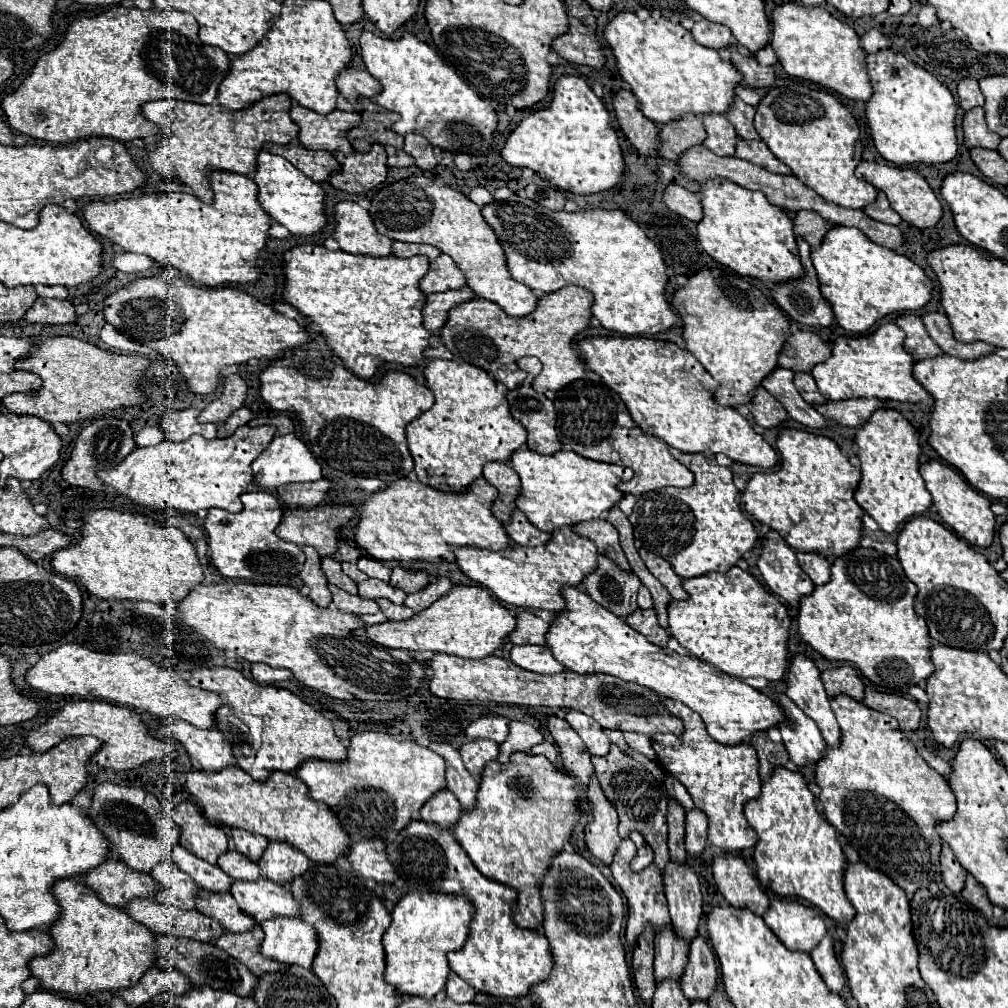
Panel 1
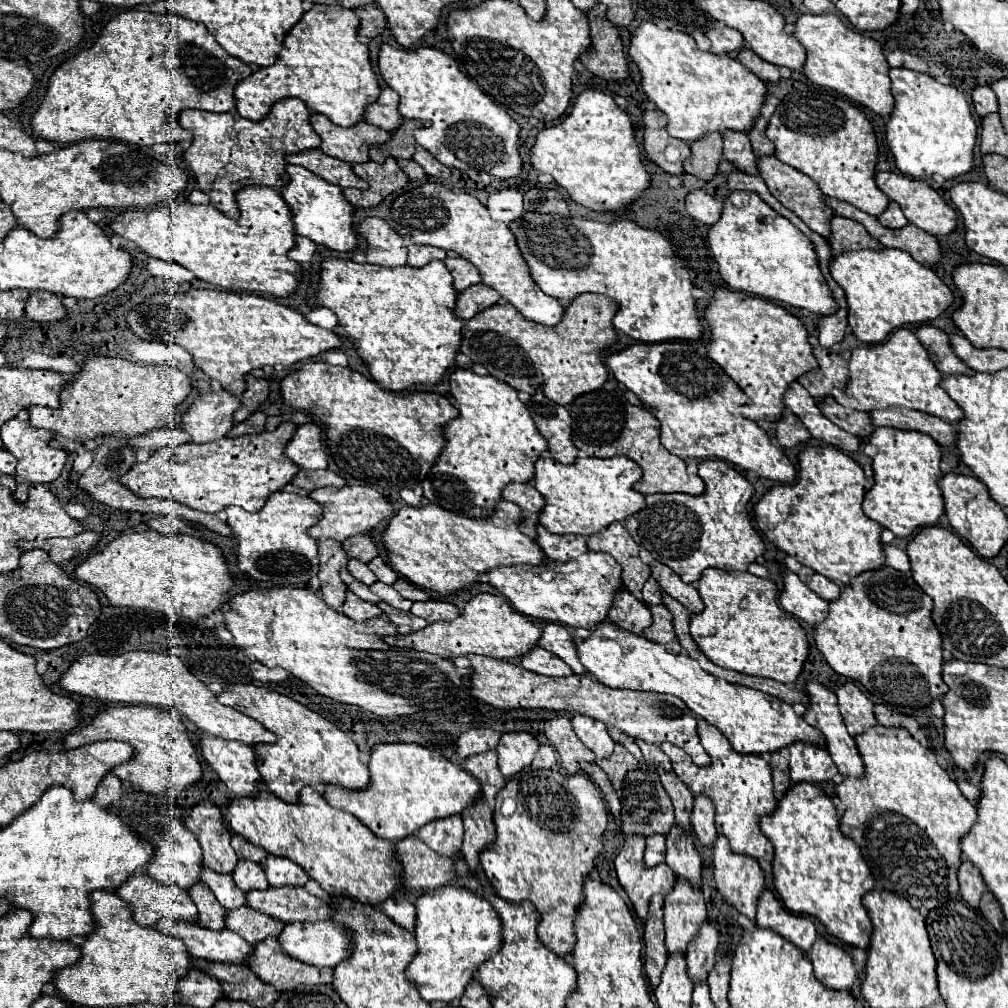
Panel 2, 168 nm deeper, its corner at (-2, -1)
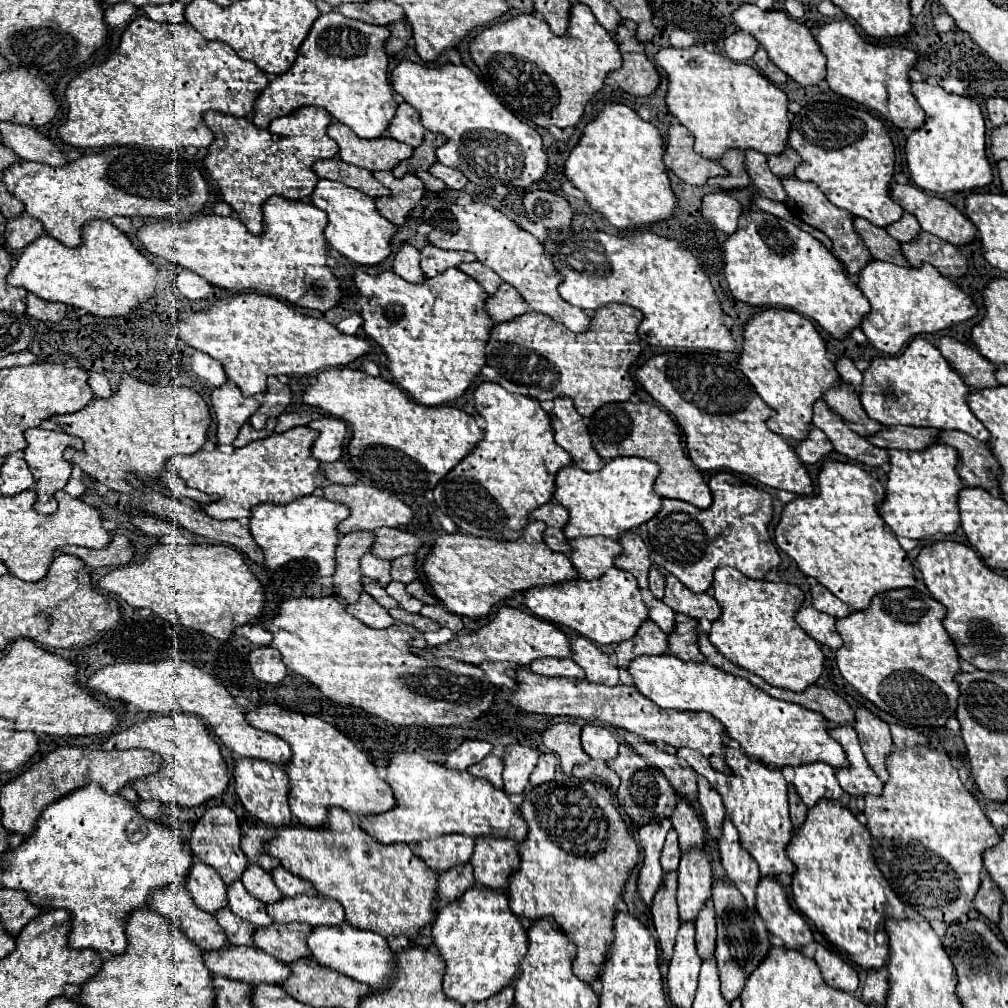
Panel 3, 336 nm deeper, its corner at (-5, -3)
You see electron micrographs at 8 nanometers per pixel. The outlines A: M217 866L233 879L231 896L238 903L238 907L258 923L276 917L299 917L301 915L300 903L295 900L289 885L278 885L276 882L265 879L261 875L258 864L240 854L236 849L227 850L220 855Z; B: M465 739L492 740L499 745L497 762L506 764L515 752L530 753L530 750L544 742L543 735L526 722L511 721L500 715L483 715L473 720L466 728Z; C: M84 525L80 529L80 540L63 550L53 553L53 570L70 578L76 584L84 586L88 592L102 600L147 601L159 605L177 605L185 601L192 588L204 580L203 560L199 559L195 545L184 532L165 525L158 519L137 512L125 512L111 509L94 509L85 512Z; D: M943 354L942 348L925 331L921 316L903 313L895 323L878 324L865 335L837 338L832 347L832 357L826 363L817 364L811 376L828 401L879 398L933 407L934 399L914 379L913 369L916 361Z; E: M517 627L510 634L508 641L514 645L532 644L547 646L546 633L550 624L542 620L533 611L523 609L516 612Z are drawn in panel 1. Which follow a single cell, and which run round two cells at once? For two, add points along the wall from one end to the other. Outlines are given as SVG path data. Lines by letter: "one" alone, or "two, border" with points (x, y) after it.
A: two, border (261, 876), (255, 880), (233, 880)
B: two, border (511, 721), (508, 724), (507, 735), (498, 744)
C: one
D: two, border (895, 322), (905, 334), (904, 348), (916, 360)
E: one

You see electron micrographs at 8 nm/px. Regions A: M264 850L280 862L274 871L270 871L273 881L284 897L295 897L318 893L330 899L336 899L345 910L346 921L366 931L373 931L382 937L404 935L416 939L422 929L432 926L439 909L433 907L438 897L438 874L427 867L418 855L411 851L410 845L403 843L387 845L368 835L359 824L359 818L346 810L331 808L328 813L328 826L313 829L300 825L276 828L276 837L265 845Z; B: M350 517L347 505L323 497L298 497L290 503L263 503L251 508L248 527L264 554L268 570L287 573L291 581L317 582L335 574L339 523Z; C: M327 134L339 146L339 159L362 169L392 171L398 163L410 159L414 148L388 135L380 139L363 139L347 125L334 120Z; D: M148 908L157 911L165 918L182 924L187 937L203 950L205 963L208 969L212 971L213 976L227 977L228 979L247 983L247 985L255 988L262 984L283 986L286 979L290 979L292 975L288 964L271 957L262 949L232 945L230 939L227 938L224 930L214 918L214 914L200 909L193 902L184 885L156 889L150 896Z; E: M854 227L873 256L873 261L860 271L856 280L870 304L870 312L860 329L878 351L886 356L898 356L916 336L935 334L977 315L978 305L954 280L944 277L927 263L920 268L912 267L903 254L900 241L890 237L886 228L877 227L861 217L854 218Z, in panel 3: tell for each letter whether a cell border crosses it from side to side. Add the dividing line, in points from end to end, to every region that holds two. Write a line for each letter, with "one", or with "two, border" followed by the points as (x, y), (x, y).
A: two, border (280, 866), (282, 865), (296, 876), (308, 880), (313, 885), (315, 892)
B: one
C: one
D: two, border (232, 945), (218, 949), (204, 952)
E: two, border (873, 260), (883, 260), (911, 267)

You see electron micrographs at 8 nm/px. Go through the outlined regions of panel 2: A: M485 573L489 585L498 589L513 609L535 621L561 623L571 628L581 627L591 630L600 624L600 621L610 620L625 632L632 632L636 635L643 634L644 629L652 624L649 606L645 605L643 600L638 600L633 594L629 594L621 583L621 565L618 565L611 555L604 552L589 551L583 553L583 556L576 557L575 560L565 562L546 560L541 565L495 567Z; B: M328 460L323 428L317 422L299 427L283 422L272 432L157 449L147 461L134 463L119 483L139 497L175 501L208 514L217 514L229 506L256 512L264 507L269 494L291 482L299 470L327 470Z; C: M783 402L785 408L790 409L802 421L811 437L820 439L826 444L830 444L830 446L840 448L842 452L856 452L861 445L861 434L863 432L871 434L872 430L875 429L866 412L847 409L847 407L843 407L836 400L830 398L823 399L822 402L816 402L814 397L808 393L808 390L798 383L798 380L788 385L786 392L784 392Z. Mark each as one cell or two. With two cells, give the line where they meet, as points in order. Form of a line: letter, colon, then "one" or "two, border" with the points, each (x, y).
A: two, border (623, 586), (612, 597), (612, 602), (606, 615), (607, 619)
B: two, border (297, 427), (287, 440), (282, 452), (283, 456), (299, 469)
C: two, border (817, 402), (816, 406), (830, 420), (859, 437)

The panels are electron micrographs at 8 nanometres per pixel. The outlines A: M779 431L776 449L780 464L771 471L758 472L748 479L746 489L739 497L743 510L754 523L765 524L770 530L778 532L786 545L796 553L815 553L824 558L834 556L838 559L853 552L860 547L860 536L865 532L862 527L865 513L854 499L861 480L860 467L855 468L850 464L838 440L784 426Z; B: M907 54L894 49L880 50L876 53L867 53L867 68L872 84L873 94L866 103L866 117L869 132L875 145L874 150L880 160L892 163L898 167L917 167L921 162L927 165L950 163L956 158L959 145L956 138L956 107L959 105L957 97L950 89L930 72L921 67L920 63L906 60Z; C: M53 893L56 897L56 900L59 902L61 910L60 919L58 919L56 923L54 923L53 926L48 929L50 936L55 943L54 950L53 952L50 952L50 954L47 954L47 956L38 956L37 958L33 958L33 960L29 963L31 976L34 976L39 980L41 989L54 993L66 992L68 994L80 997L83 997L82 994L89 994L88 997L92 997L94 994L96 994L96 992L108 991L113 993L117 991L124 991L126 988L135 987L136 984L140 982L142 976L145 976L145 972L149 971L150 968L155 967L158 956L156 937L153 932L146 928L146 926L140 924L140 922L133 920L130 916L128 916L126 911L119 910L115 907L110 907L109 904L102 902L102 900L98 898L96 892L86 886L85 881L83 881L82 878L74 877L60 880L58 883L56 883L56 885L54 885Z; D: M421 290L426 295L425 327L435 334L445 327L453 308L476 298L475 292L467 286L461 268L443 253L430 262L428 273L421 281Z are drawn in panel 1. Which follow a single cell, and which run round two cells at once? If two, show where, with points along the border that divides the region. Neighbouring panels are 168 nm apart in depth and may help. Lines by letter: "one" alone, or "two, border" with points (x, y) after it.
A: one
B: one
C: one
D: two, border (466, 285), (458, 289), (433, 292), (426, 295)

